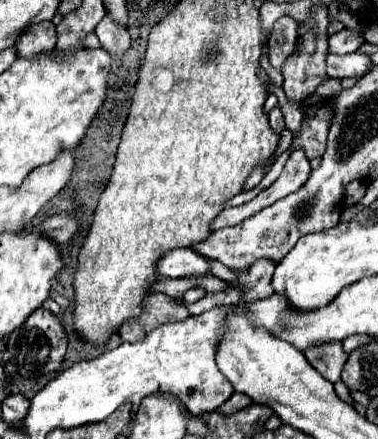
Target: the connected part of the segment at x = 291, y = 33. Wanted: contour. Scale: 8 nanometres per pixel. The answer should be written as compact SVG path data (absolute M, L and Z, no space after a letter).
M284 16L276 20L268 38L268 56L274 68L280 70L282 62L290 56L290 50L294 50L296 38L298 38L298 22L294 18Z

